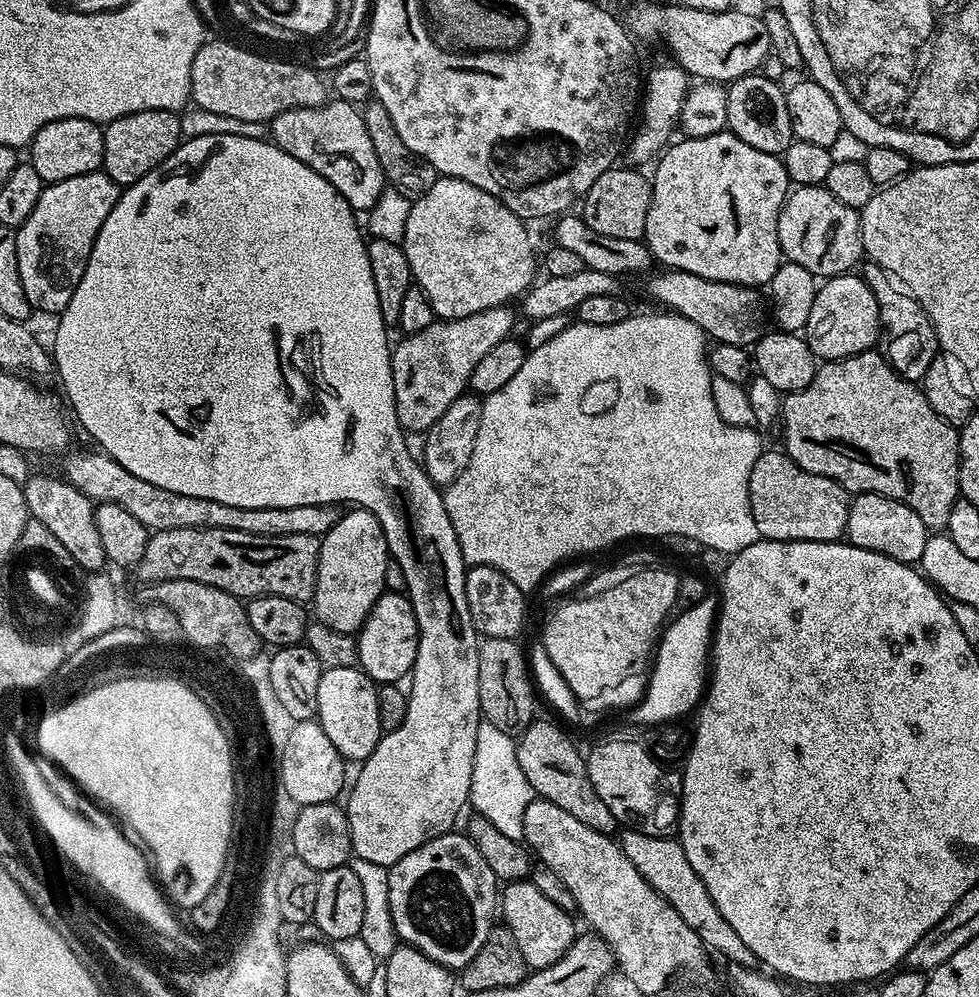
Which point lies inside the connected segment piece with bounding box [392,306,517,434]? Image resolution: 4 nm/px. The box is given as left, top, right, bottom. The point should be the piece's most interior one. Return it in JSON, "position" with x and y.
{"position":[431,368]}

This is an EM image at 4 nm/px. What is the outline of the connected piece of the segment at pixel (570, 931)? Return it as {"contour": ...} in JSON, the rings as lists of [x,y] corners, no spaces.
{"contour":[[[531,879],[505,883],[498,900],[498,912],[501,917],[504,915],[503,927],[514,934],[518,950],[522,950],[522,958],[532,970],[558,962],[558,958],[566,954],[578,935],[578,928],[572,925],[573,917],[570,913],[554,906],[554,902],[550,902],[550,898],[546,898],[546,894],[542,894],[542,890],[538,890]]]}

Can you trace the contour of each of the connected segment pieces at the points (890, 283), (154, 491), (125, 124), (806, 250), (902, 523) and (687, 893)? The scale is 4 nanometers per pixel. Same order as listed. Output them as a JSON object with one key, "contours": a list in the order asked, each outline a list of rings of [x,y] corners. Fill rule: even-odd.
{"contours":[[[[868,262],[863,268],[862,275],[866,286],[870,286],[878,302],[880,311],[878,344],[884,359],[904,380],[923,381],[926,370],[930,370],[930,362],[934,362],[941,351],[940,343],[936,340],[936,331],[926,310],[922,310],[922,306],[914,299],[911,292],[897,286],[888,272],[882,270],[882,266]]],[[[95,451],[76,452],[73,456],[65,455],[63,479],[73,484],[82,494],[89,496],[96,504],[122,506],[152,532],[179,528],[217,528],[242,530],[242,534],[259,536],[310,534],[322,538],[339,522],[342,515],[339,507],[330,504],[247,508],[226,506],[226,502],[210,502],[210,498],[190,498],[190,494],[174,494],[174,490],[162,490],[162,486],[153,486],[151,482],[142,482],[142,478],[134,478],[130,470],[123,468],[107,452]]],[[[142,110],[134,114],[120,116],[103,125],[104,167],[106,173],[118,185],[127,186],[138,182],[154,166],[166,162],[170,154],[182,142],[180,135],[180,116],[170,110]]],[[[821,185],[796,186],[789,191],[787,200],[780,208],[778,242],[785,261],[805,267],[815,278],[831,278],[851,273],[855,269],[852,267],[856,263],[859,265],[864,256],[859,211],[846,206],[846,202],[838,202],[838,198],[834,198],[834,194],[830,194],[830,190]]],[[[862,492],[851,497],[844,530],[847,543],[862,550],[886,554],[886,558],[894,558],[913,566],[919,565],[922,550],[925,549],[930,535],[926,522],[922,522],[922,518],[918,518],[918,514],[910,510],[910,506],[873,492]]],[[[631,830],[622,832],[619,833],[618,843],[626,858],[634,862],[634,870],[638,870],[638,874],[642,874],[642,878],[646,878],[646,882],[650,882],[650,886],[654,886],[654,890],[658,890],[658,894],[662,894],[662,898],[666,898],[666,902],[670,902],[670,906],[678,910],[682,922],[686,922],[686,926],[690,926],[690,930],[698,934],[705,949],[712,951],[713,948],[718,955],[729,960],[729,965],[756,968],[758,961],[754,950],[750,950],[750,946],[746,946],[746,942],[742,942],[741,936],[734,931],[734,926],[730,926],[730,922],[722,918],[718,906],[714,906],[714,898],[710,898],[710,890],[706,890],[706,882],[702,882],[702,878],[694,874],[694,866],[686,862],[686,854],[679,839],[647,836]]]]}

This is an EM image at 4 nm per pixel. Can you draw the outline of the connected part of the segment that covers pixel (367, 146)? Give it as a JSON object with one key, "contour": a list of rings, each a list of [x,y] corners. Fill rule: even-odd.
{"contour":[[[339,98],[329,99],[327,102],[319,104],[317,108],[295,108],[286,110],[278,114],[270,122],[270,139],[282,150],[286,150],[298,162],[306,162],[310,170],[322,174],[342,198],[357,214],[367,214],[372,211],[373,206],[378,202],[378,198],[386,187],[382,166],[379,165],[378,157],[374,154],[373,143],[366,130],[366,123],[363,122],[362,111],[355,103]]]}

